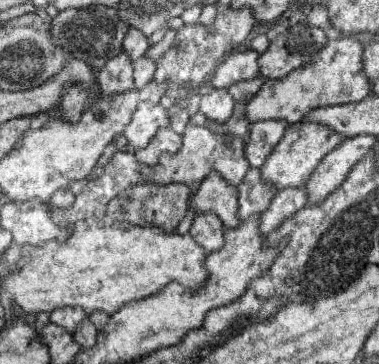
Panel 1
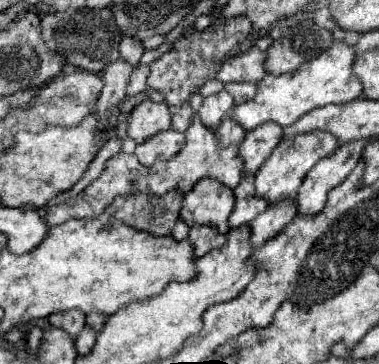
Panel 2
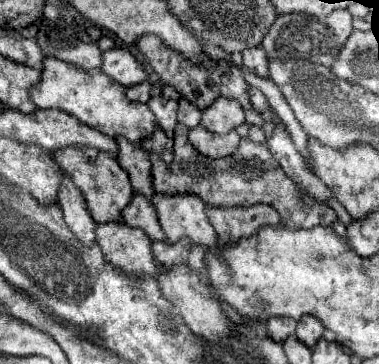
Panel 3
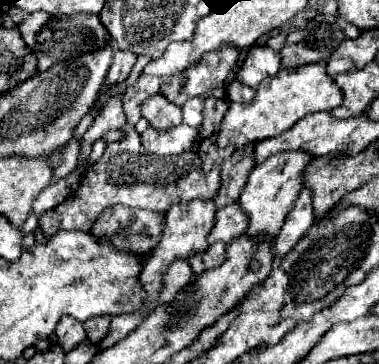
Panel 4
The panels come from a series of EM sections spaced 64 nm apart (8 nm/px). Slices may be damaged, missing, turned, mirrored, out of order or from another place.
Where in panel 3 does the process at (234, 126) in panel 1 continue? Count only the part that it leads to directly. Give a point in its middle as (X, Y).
(159, 143)

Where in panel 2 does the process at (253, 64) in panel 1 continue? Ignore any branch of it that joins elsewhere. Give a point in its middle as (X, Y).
(249, 66)

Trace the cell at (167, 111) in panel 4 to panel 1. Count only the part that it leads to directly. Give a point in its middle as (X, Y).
(150, 117)

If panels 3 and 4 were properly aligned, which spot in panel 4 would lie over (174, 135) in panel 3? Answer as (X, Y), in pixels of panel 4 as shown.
(204, 135)

